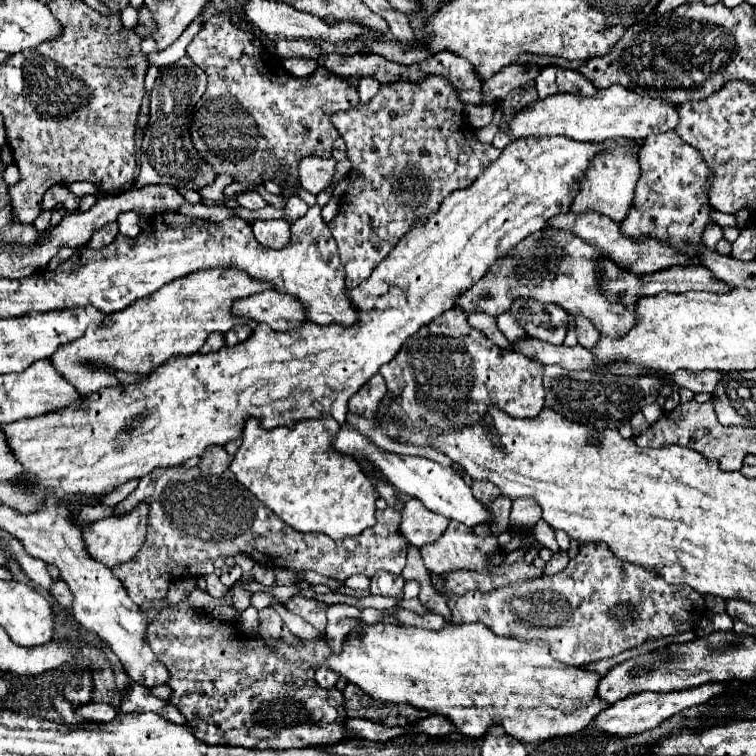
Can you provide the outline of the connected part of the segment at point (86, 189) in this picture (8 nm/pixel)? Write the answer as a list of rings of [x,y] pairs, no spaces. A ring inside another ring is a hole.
[[[86,181],[74,182],[68,184],[67,187],[74,195],[80,198],[86,195],[102,196],[104,194],[104,190],[100,186]]]

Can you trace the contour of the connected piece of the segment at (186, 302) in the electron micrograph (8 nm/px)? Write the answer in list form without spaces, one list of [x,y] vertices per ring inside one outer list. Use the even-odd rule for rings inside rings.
[[[234,266],[192,272],[190,276],[182,276],[182,280],[166,284],[166,288],[160,288],[154,292],[154,296],[136,300],[130,308],[110,314],[110,324],[90,326],[84,336],[58,348],[58,352],[52,356],[52,362],[56,370],[66,376],[66,380],[70,380],[82,394],[92,394],[106,386],[118,386],[120,382],[116,380],[114,370],[148,374],[172,356],[196,354],[212,332],[224,334],[238,324],[248,324],[255,330],[258,323],[234,316],[232,304],[238,298],[266,288],[274,288],[274,284],[266,280],[254,280]],[[88,364],[96,364],[96,370],[92,370]]]

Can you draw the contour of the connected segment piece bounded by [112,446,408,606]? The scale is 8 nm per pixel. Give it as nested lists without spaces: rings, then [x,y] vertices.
[[[212,446],[208,448],[200,464],[196,468],[156,468],[150,474],[146,474],[138,488],[116,506],[114,514],[126,514],[130,508],[138,506],[140,502],[150,504],[150,514],[148,514],[148,534],[134,556],[134,560],[124,562],[116,568],[112,568],[114,576],[124,584],[128,590],[128,596],[140,606],[144,602],[160,602],[168,594],[168,586],[176,578],[184,576],[206,576],[214,572],[214,560],[218,556],[236,556],[236,554],[246,554],[254,562],[270,568],[290,568],[294,572],[318,572],[328,578],[336,580],[346,580],[354,574],[366,574],[374,576],[374,566],[376,570],[386,570],[386,572],[402,572],[406,566],[406,552],[408,552],[408,542],[400,534],[400,518],[402,518],[402,502],[396,506],[388,506],[386,510],[378,510],[378,522],[374,528],[368,528],[362,532],[362,536],[356,538],[346,538],[346,540],[330,540],[326,534],[320,532],[298,532],[278,520],[274,512],[270,512],[248,488],[238,484],[234,474],[230,472],[230,462],[228,462],[228,452],[224,446]]]

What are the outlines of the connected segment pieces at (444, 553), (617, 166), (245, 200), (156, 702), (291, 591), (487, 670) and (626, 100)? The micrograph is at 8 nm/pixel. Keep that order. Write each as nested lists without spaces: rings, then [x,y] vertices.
[[[452,520],[446,532],[420,552],[430,572],[444,574],[454,568],[490,568],[488,556],[492,556],[494,550],[498,550],[498,540],[492,534],[486,538],[476,536],[470,528]]]
[[[632,146],[622,148],[622,150],[606,150],[596,154],[590,164],[586,174],[578,176],[576,180],[580,182],[578,194],[572,198],[572,210],[574,212],[586,212],[594,210],[604,216],[610,216],[616,222],[622,222],[630,210],[630,200],[634,198],[634,188],[640,176],[640,166],[638,166],[638,154]]]
[[[244,190],[244,192],[240,192],[236,200],[238,200],[238,204],[240,204],[240,206],[250,208],[250,210],[258,210],[258,208],[268,206],[268,204],[266,204],[266,200],[264,200],[258,192],[254,192],[254,190]]]
[[[130,684],[130,690],[126,692],[126,700],[121,700],[120,712],[156,712],[164,716],[166,720],[172,720],[176,724],[186,724],[186,718],[178,712],[176,706],[166,704],[164,700],[152,696],[152,692],[146,686]]]
[[[280,586],[280,588],[270,588],[272,594],[276,594],[276,600],[280,604],[284,604],[288,598],[292,598],[294,594],[300,594],[300,588],[298,586]]]
[[[376,622],[366,628],[366,634],[358,636],[356,632],[352,632],[344,642],[342,654],[332,654],[326,640],[304,640],[300,646],[290,646],[282,640],[268,640],[268,646],[286,660],[302,660],[314,668],[328,660],[328,666],[334,672],[344,676],[348,682],[360,686],[374,700],[408,702],[432,714],[448,716],[450,722],[470,738],[482,738],[486,728],[490,728],[492,724],[502,724],[504,730],[520,742],[540,742],[554,736],[576,734],[586,728],[598,716],[598,712],[608,708],[608,702],[600,700],[596,692],[598,682],[602,680],[600,674],[586,668],[570,668],[568,664],[554,660],[550,656],[550,646],[544,640],[524,642],[516,638],[496,636],[482,622],[462,626],[446,624],[438,632]]]
[[[614,84],[606,90],[598,90],[590,98],[582,98],[574,94],[572,96],[560,94],[560,96],[538,100],[512,118],[508,132],[512,132],[514,138],[528,138],[528,136],[540,138],[540,136],[562,134],[572,140],[598,144],[598,142],[612,140],[612,138],[644,140],[648,134],[674,130],[678,122],[680,118],[678,118],[676,106],[670,100],[640,96],[636,92],[630,92],[628,88]]]

